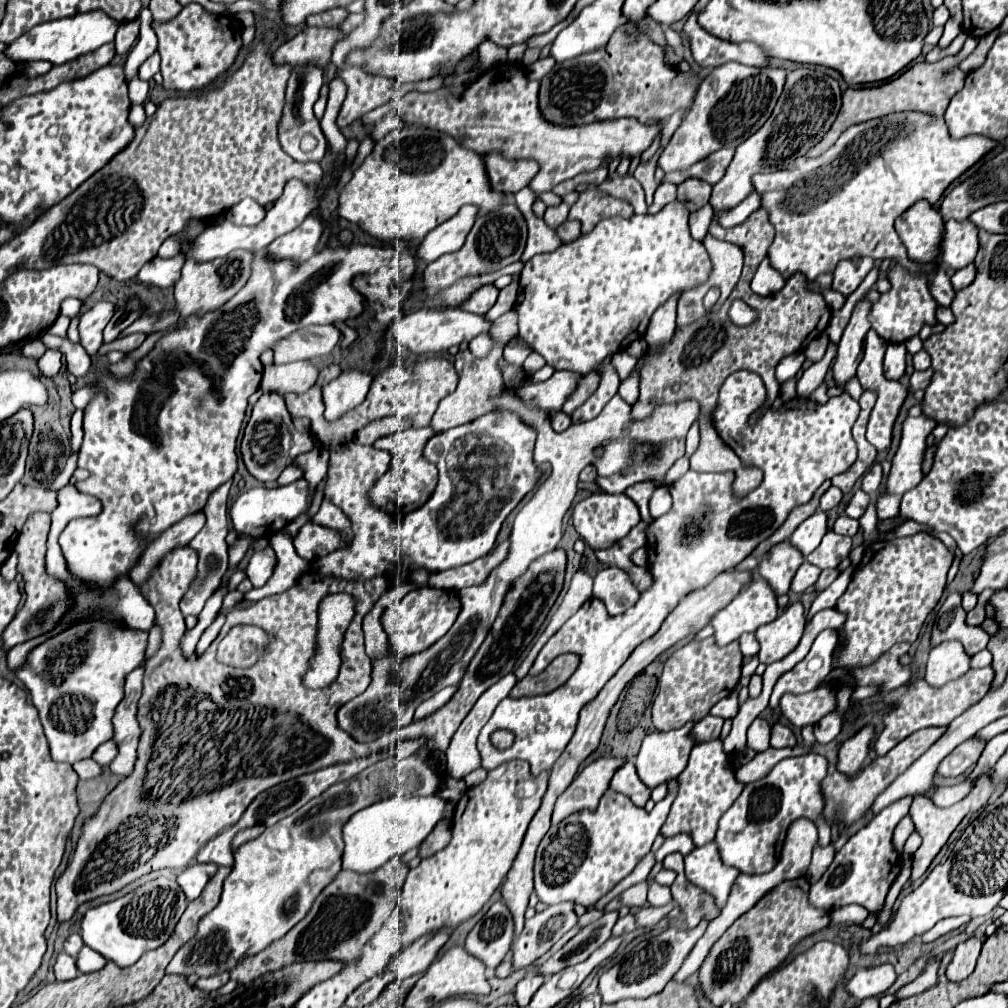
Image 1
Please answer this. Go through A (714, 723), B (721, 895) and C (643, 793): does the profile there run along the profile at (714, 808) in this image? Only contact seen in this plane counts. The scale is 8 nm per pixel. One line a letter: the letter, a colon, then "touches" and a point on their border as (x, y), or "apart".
A: touches (706, 740)
B: touches (705, 843)
C: apart

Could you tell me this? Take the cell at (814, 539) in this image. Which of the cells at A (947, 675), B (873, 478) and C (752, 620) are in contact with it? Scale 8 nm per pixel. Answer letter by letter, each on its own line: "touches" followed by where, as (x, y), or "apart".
A: apart
B: apart
C: apart

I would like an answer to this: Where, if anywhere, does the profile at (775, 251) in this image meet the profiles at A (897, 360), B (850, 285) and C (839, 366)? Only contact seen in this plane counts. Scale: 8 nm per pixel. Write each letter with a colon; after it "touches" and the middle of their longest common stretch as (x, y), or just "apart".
A: apart
B: touches (851, 258)
C: apart

